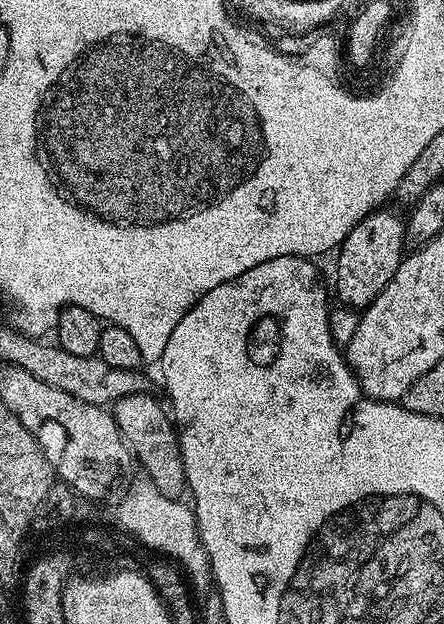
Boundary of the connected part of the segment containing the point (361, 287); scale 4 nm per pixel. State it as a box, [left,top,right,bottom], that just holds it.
[336,210,406,310]

